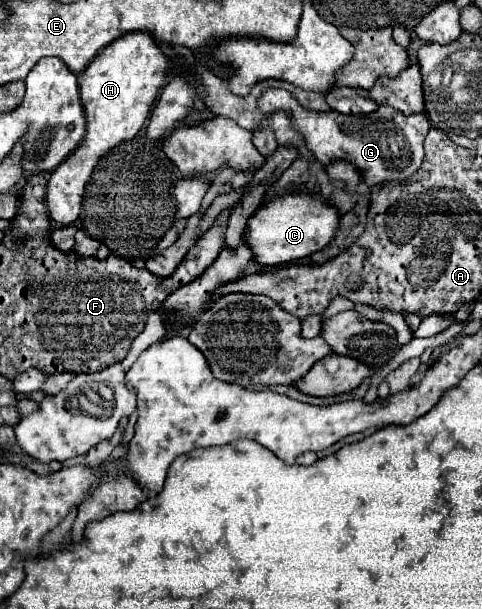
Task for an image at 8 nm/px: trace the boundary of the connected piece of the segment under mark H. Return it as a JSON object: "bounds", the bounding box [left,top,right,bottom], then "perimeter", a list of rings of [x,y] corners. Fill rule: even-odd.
{"bounds":[47,33,169,225],"perimeter":[[[127,33],[109,43],[85,69],[79,83],[81,105],[85,109],[87,131],[79,147],[53,169],[47,185],[49,217],[61,225],[69,225],[79,217],[85,185],[89,183],[99,159],[113,147],[133,139],[145,125],[159,89],[169,73],[169,59],[147,33]]]}

